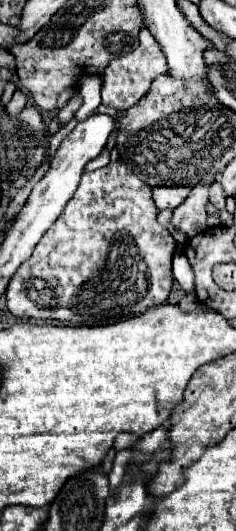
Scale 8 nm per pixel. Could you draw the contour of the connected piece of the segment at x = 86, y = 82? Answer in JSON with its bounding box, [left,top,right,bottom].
[74,76,100,122]

